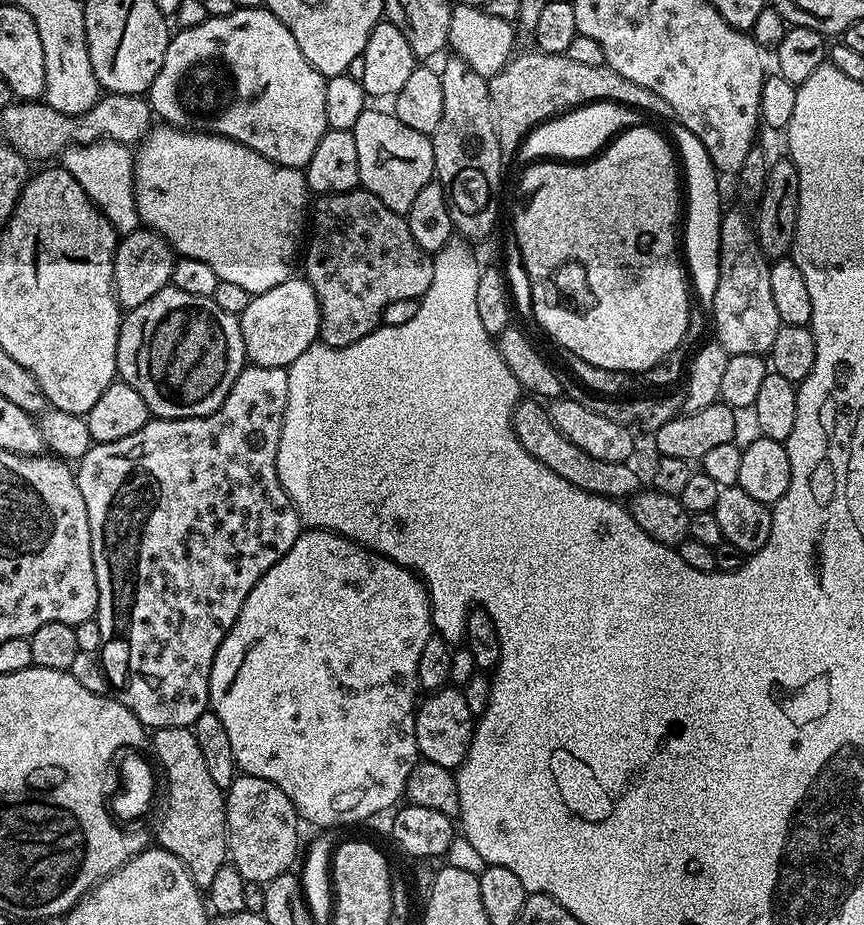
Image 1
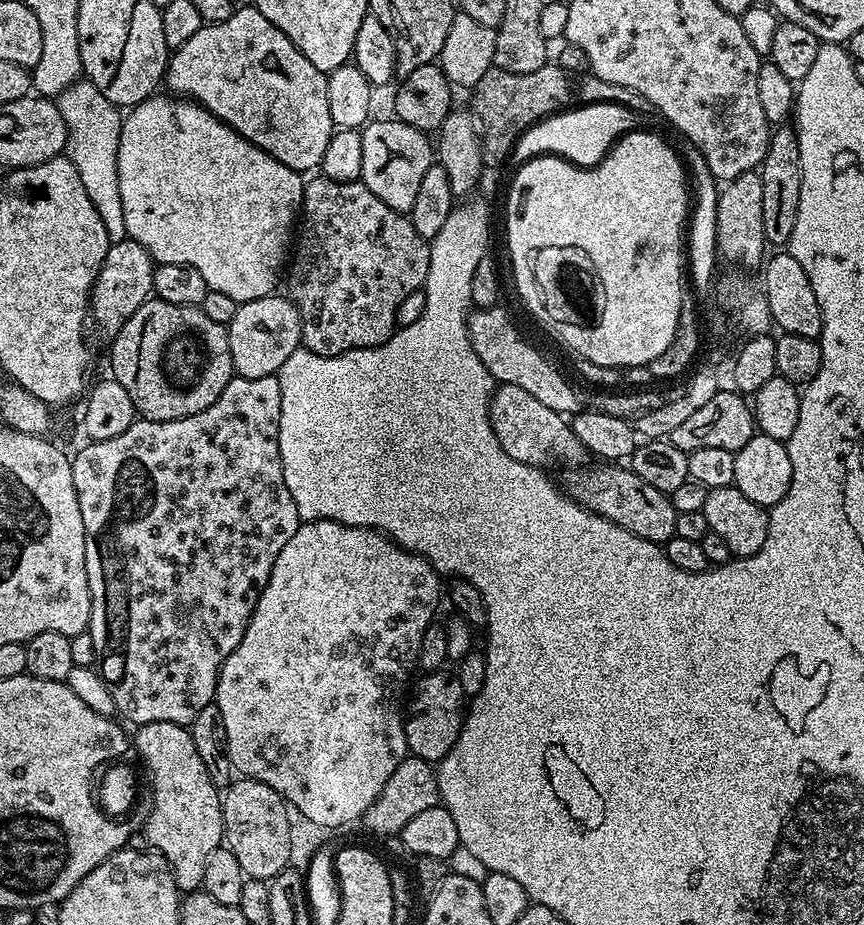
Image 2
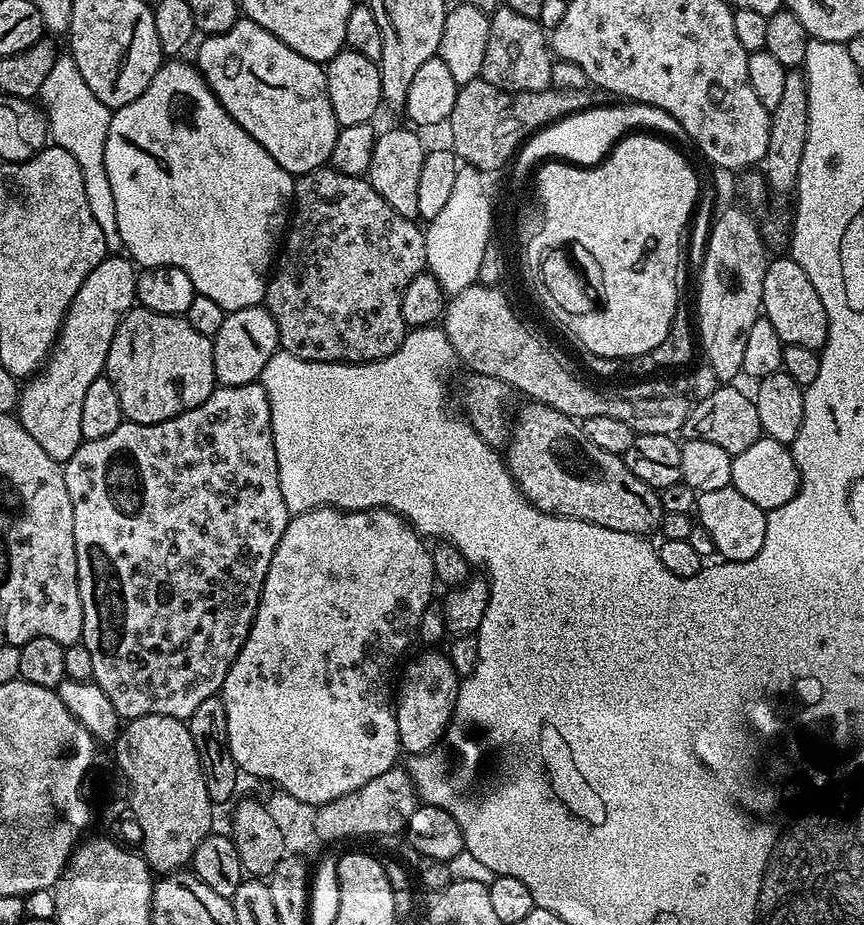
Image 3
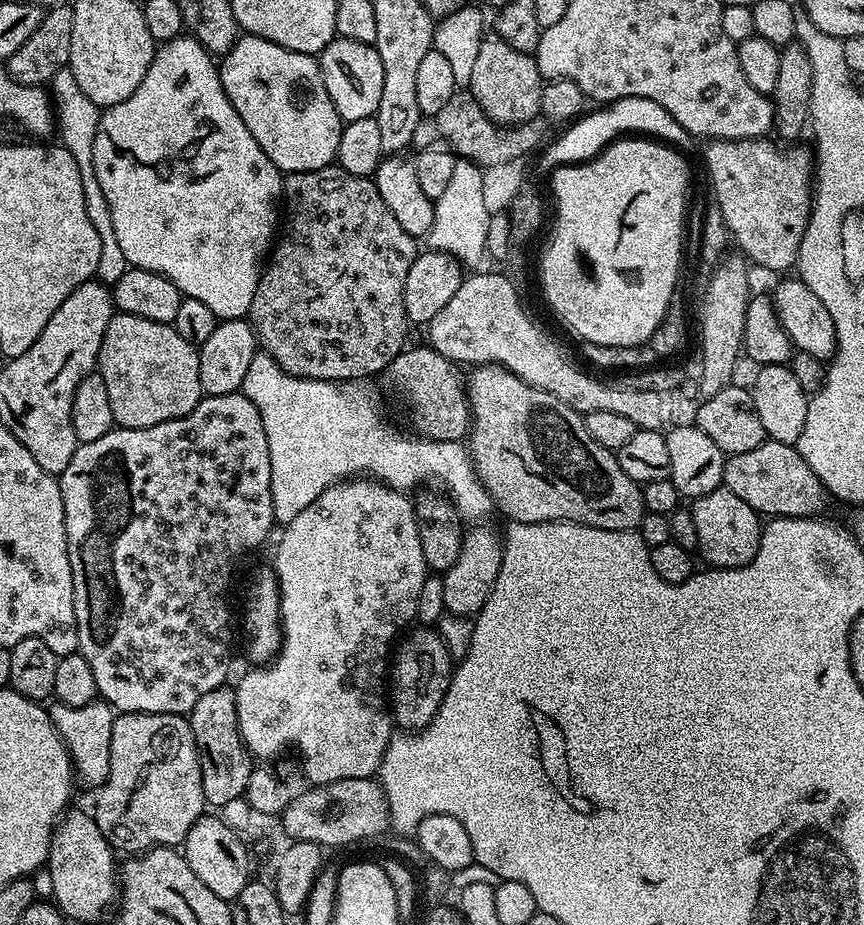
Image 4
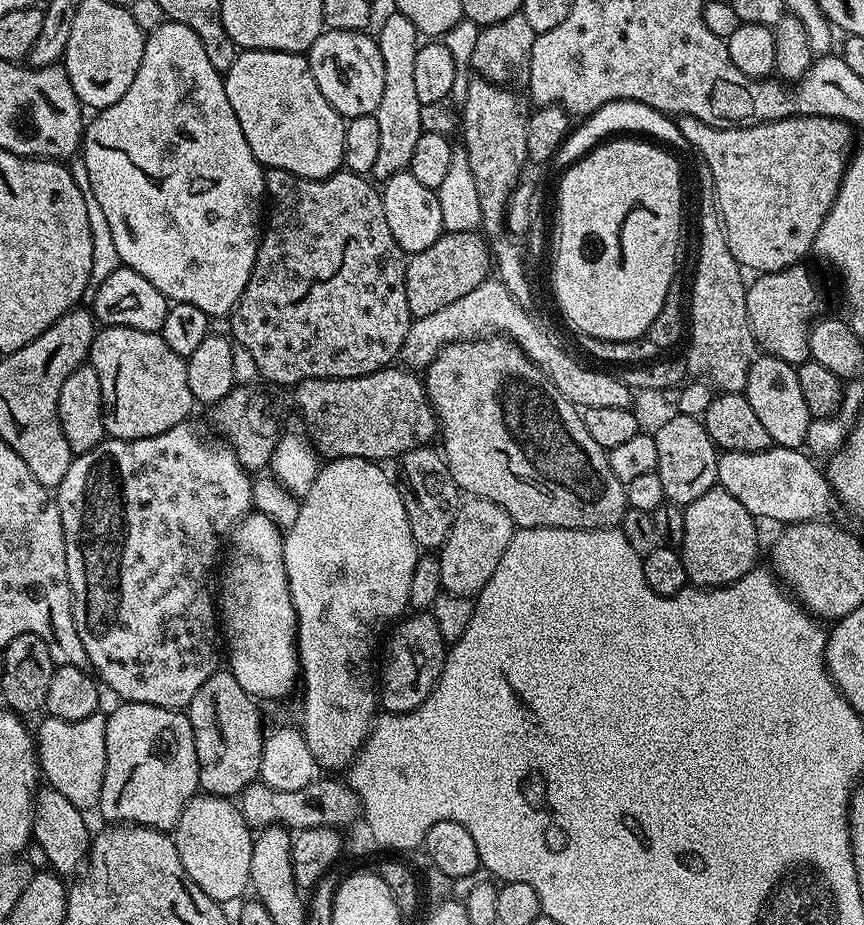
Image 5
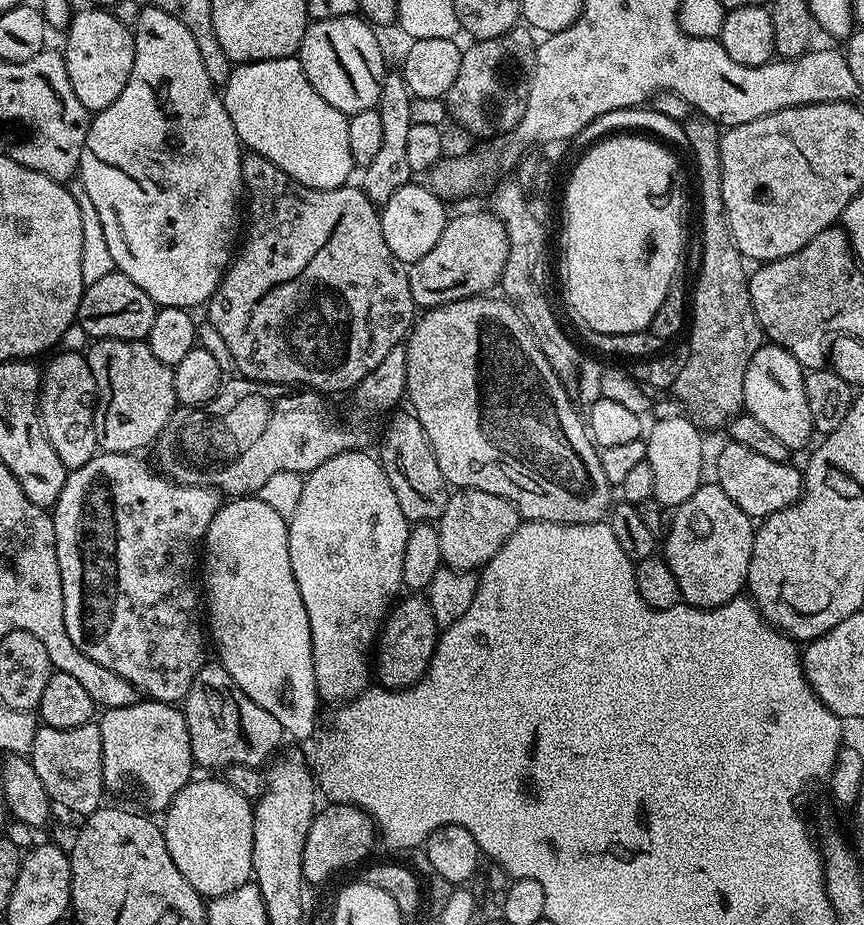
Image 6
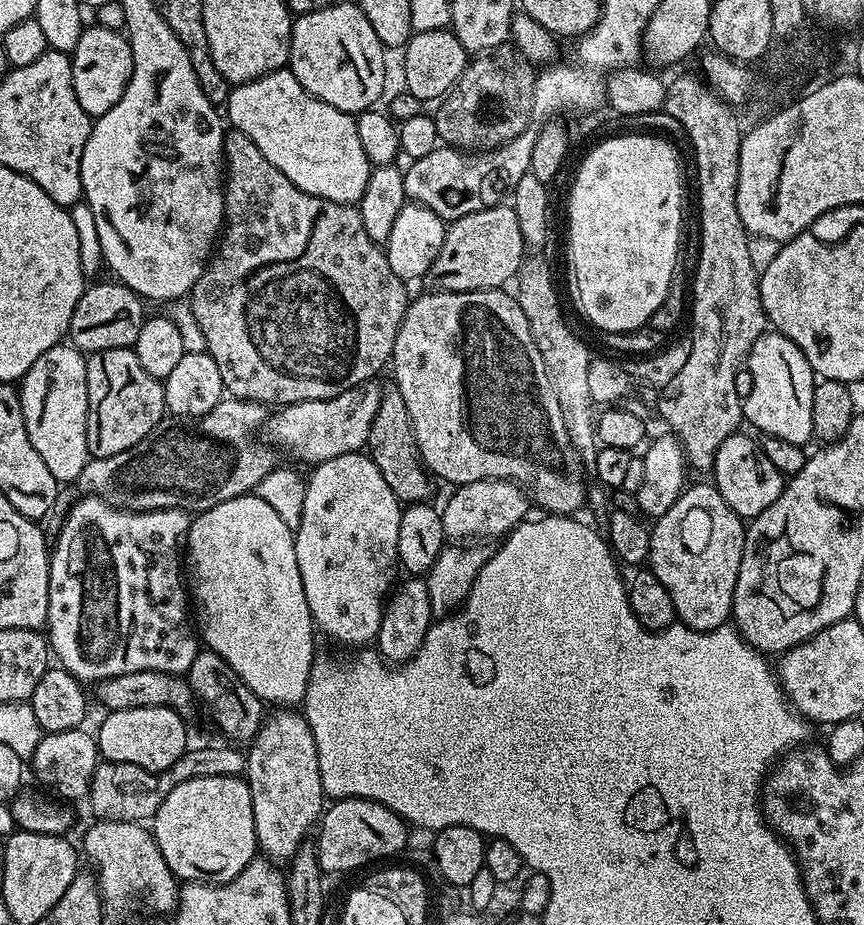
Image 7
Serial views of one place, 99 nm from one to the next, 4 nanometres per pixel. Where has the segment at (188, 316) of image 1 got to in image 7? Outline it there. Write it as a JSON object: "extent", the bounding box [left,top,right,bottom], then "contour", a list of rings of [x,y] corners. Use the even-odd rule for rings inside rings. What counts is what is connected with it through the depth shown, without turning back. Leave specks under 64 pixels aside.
{"extent":[87,347,165,457],"contour":[[[135,347],[93,352],[87,362],[88,451],[93,457],[122,454],[141,444],[165,419],[164,385],[146,372]]]}

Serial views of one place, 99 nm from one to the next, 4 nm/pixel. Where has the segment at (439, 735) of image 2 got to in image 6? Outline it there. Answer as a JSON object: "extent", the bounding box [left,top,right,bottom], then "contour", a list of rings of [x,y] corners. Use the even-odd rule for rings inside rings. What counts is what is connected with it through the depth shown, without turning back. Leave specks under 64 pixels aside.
{"extent":[374,594,438,690],"contour":[[[420,594],[406,596],[385,616],[374,645],[374,676],[380,679],[377,681],[381,688],[399,690],[414,687],[428,672],[436,649],[438,629],[427,599]]]}

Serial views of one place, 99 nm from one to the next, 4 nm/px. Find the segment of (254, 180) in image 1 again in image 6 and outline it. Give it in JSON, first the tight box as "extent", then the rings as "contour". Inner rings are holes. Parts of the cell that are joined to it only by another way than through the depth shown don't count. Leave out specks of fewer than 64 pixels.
{"extent":[78,6,244,308],"contour":[[[151,6],[141,7],[138,22],[133,31],[134,38],[134,70],[130,70],[130,78],[122,94],[110,102],[101,112],[91,117],[86,142],[82,146],[82,158],[78,169],[78,183],[86,186],[87,203],[92,203],[96,211],[96,220],[100,223],[100,232],[104,235],[104,248],[113,260],[115,271],[126,274],[134,286],[142,286],[146,294],[160,308],[187,308],[207,305],[208,299],[216,293],[216,288],[223,280],[228,265],[234,259],[234,249],[238,244],[236,227],[242,224],[242,193],[244,179],[242,178],[242,145],[234,130],[234,122],[230,122],[230,114],[226,114],[223,95],[218,91],[218,85],[210,82],[210,74],[206,74],[206,66],[202,62],[202,54],[198,54],[198,42],[194,42],[194,34],[178,22],[166,10]]]}

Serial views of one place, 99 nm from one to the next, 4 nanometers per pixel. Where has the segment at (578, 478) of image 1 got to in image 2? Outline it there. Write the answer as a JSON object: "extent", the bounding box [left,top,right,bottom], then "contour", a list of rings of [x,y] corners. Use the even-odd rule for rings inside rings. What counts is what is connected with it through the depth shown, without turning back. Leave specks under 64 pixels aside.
{"extent":[488,384,590,470],"contour":[[[500,384],[492,393],[488,417],[502,450],[506,450],[506,454],[510,454],[514,462],[543,469],[565,464],[565,469],[568,470],[582,468],[589,463],[590,454],[586,446],[578,442],[578,434],[574,434],[571,423],[561,413],[550,410],[550,406],[538,402],[534,394],[522,390],[522,386]]]}

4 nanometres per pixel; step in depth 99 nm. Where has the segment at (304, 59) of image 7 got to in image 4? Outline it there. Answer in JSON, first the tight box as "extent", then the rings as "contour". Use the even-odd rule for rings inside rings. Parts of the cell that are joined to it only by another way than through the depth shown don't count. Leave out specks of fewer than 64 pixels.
{"extent":[318,39,382,122],"contour":[[[334,39],[318,54],[320,73],[326,82],[326,94],[334,102],[340,119],[347,122],[375,116],[378,110],[378,101],[382,99],[382,58],[378,58],[378,50],[375,46],[366,42],[354,42],[353,40]]]}

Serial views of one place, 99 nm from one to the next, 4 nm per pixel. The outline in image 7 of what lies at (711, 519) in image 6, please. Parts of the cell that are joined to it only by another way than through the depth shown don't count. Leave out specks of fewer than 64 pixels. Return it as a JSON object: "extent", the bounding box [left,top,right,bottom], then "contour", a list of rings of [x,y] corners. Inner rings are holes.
{"extent":[647,483,745,632],"contour":[[[715,483],[696,484],[685,487],[678,502],[666,510],[666,514],[655,517],[649,534],[649,554],[647,567],[666,586],[670,594],[670,602],[674,602],[676,619],[688,628],[699,632],[709,632],[715,628],[725,627],[732,615],[734,602],[734,586],[738,582],[738,566],[742,566],[742,550],[744,549],[745,521],[730,506],[726,506],[726,498],[716,488]]]}

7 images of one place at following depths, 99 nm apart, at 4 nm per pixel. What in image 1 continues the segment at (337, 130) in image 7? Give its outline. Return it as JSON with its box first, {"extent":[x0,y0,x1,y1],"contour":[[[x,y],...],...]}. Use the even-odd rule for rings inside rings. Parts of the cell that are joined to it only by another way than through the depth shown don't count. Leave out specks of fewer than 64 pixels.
{"extent":[146,6,329,169],"contour":[[[239,6],[225,16],[209,16],[202,26],[179,29],[169,39],[166,58],[162,58],[162,70],[154,78],[146,99],[152,111],[165,125],[193,132],[216,133],[240,144],[250,146],[258,154],[270,158],[270,162],[307,169],[318,142],[329,131],[326,118],[325,76],[298,50],[294,34],[282,26],[282,22],[267,7],[241,8]]]}

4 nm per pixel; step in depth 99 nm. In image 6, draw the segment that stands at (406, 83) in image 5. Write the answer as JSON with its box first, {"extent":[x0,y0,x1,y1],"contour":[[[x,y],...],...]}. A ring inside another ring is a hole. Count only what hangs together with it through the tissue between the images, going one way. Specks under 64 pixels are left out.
{"extent":[362,71,414,206],"contour":[[[389,71],[380,86],[380,100],[375,107],[376,113],[382,118],[382,147],[378,149],[378,155],[370,162],[370,166],[366,166],[362,170],[364,193],[377,206],[390,202],[394,190],[398,190],[403,184],[407,184],[413,179],[414,173],[410,170],[408,151],[406,151],[410,126],[413,123],[410,118],[410,106],[413,99],[403,75],[399,71]]]}

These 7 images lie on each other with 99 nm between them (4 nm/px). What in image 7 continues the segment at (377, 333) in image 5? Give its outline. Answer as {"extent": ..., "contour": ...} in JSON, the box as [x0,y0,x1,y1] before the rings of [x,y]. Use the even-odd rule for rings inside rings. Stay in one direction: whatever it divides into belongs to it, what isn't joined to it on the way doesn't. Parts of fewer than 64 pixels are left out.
{"extent":[190,130,410,406],"contour":[[[235,130],[229,131],[224,138],[224,154],[226,157],[226,183],[224,185],[224,226],[218,240],[218,247],[208,261],[208,267],[198,278],[190,293],[190,307],[194,318],[198,318],[198,326],[202,326],[202,334],[206,337],[208,352],[218,366],[218,374],[222,374],[224,391],[229,397],[238,400],[253,400],[265,406],[283,406],[285,404],[301,404],[307,400],[325,400],[342,394],[342,390],[350,390],[350,386],[358,386],[358,382],[379,377],[380,371],[392,359],[394,342],[398,338],[398,330],[402,326],[402,318],[410,303],[410,295],[405,281],[390,270],[388,253],[381,245],[366,234],[366,226],[362,224],[359,207],[351,204],[330,202],[326,198],[318,198],[290,182],[274,162],[268,161],[266,154],[246,138],[246,134]]]}

